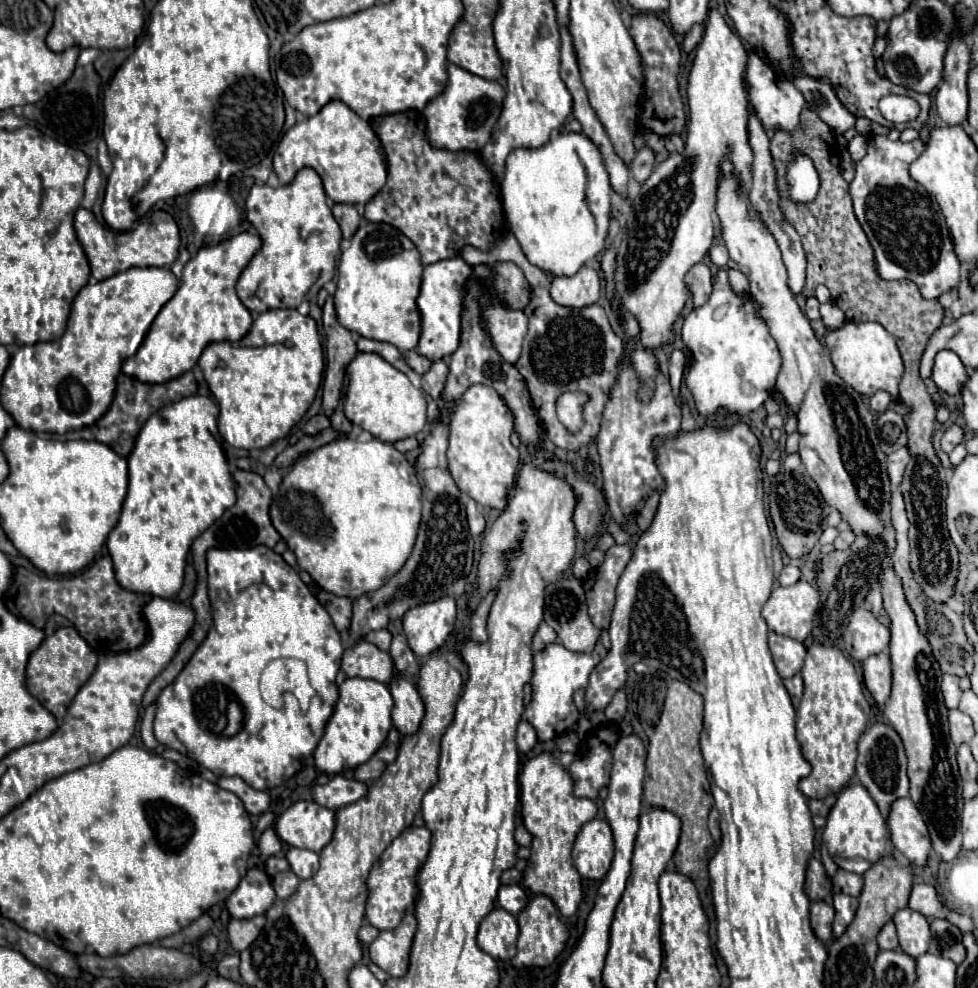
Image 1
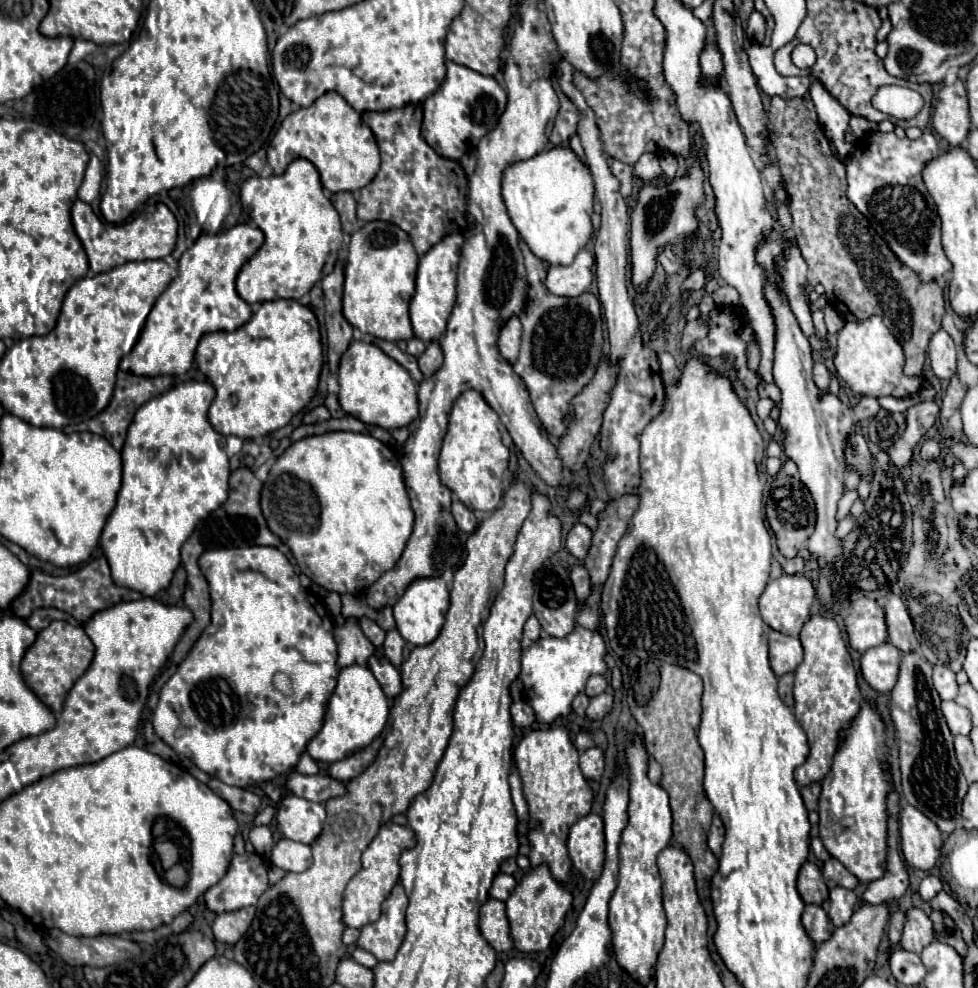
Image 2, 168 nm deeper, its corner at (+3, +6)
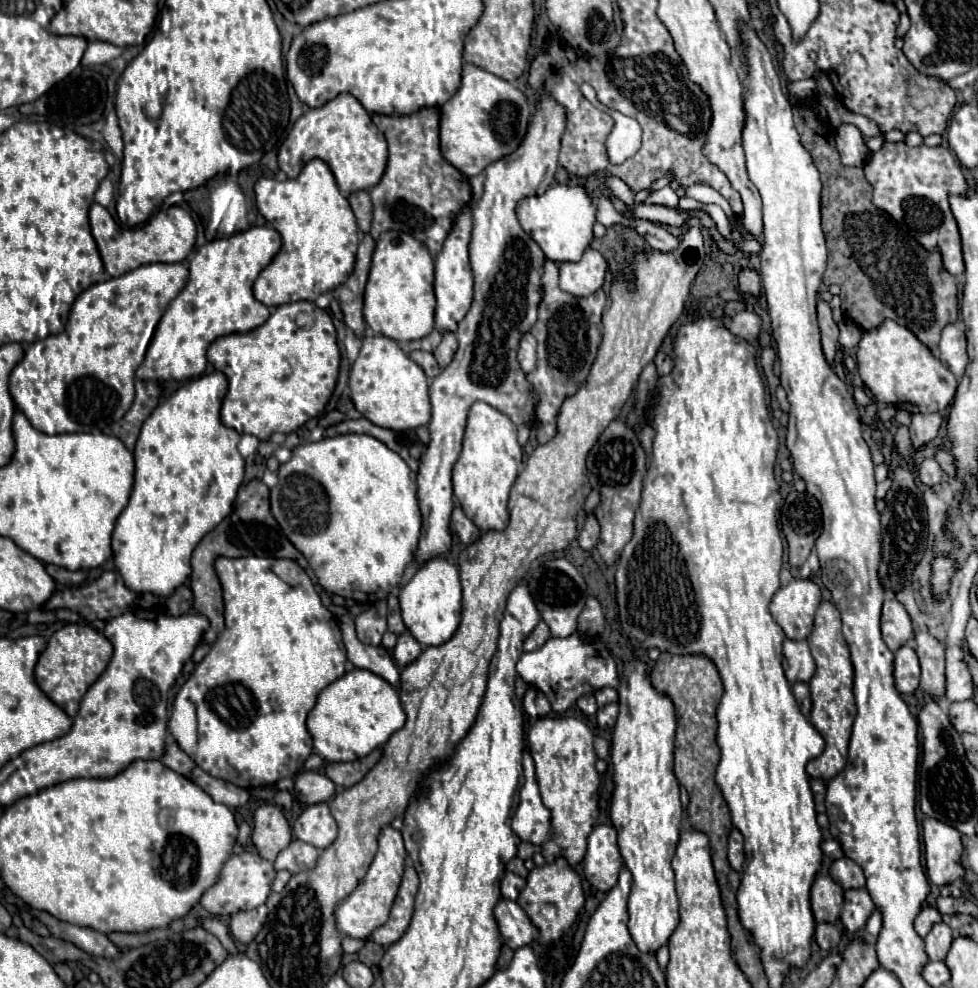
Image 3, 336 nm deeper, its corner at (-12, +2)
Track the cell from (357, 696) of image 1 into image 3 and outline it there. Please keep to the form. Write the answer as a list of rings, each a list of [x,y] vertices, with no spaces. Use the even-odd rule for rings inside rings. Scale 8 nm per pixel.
[[[353,669],[319,693],[317,705],[307,717],[307,729],[313,737],[315,753],[335,763],[367,757],[375,747],[385,745],[391,733],[403,727],[403,721],[405,713],[397,689],[391,689],[383,677],[367,669]]]

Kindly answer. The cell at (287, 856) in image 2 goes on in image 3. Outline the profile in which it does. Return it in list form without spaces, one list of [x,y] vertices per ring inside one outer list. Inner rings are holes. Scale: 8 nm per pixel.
[[[291,841],[291,845],[287,849],[283,849],[279,853],[279,857],[275,859],[275,869],[287,869],[289,873],[301,873],[301,871],[311,871],[317,865],[319,859],[319,851],[303,841]]]

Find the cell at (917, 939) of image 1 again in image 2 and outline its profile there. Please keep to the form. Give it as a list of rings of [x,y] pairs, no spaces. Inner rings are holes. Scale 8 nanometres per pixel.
[[[916,907],[906,913],[908,913],[908,921],[904,925],[900,947],[912,953],[922,953],[922,949],[934,941],[932,921],[922,909],[916,909]]]

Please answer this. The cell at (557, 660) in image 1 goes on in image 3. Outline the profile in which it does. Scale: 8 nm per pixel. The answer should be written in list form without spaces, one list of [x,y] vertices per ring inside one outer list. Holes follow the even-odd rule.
[[[573,633],[565,639],[551,637],[537,651],[523,653],[517,661],[517,673],[531,687],[545,693],[557,715],[563,715],[567,709],[571,709],[583,695],[593,695],[601,687],[619,687],[617,665],[607,647],[601,641],[585,641],[579,637],[579,633]]]

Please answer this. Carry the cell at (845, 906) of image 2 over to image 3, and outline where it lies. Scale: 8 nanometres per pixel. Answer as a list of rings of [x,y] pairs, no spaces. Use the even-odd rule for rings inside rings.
[[[849,889],[845,891],[845,905],[841,911],[841,923],[849,933],[857,933],[865,927],[875,903],[867,889]]]

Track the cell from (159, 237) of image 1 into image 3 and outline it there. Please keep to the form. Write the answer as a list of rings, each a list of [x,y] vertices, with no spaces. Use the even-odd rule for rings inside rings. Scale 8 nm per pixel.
[[[93,203],[89,209],[89,223],[91,223],[91,233],[99,247],[105,271],[111,277],[119,277],[145,263],[179,263],[193,249],[195,235],[197,235],[191,215],[181,207],[169,207],[167,211],[159,211],[153,219],[149,219],[147,223],[139,227],[123,229],[115,223],[115,219],[109,215],[105,207],[101,207],[99,203]]]

